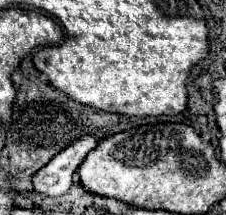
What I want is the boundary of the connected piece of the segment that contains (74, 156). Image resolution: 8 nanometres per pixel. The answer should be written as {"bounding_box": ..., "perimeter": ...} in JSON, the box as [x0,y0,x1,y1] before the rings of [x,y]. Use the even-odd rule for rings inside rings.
{"bounding_box":[33,134,99,196],"perimeter":[[[85,134],[85,138],[77,138],[77,142],[69,144],[67,150],[57,154],[57,158],[49,162],[49,166],[43,166],[33,176],[35,190],[47,196],[65,194],[71,186],[73,172],[97,144],[99,144],[99,138],[93,138],[93,134]]]}

